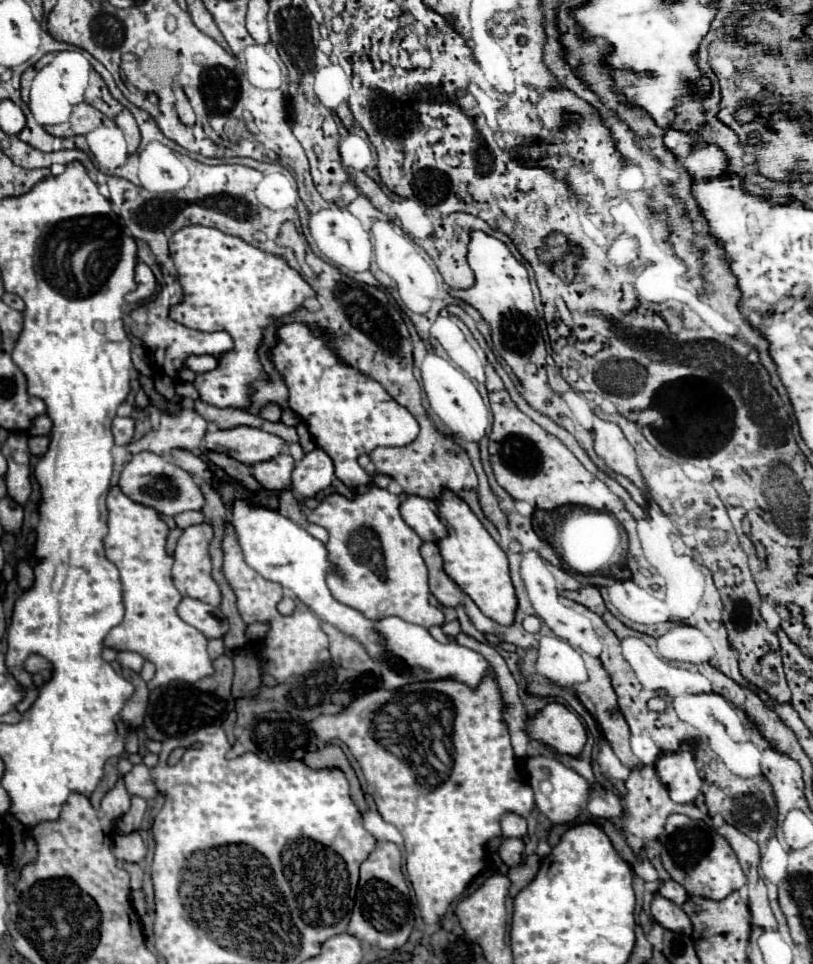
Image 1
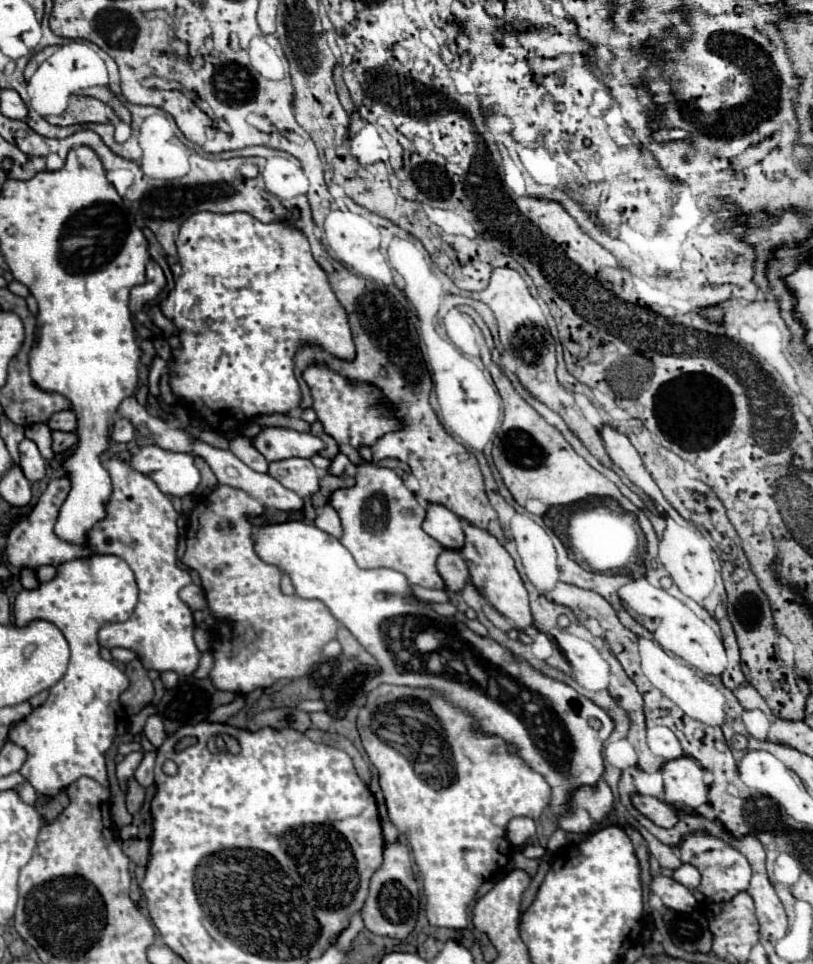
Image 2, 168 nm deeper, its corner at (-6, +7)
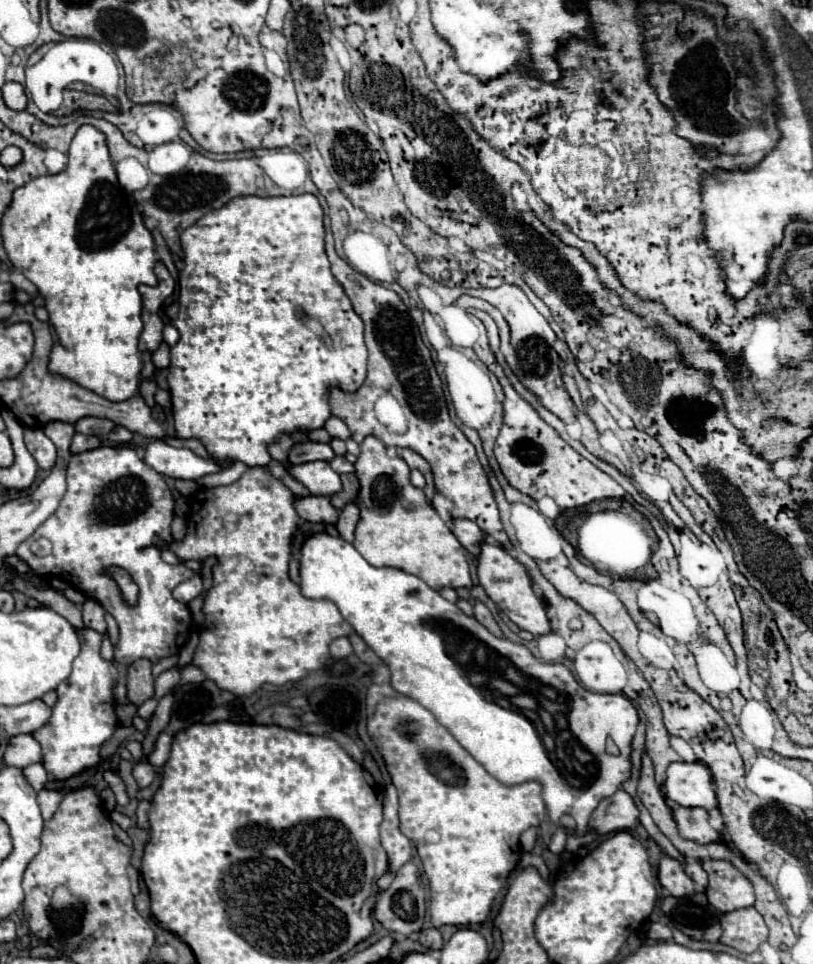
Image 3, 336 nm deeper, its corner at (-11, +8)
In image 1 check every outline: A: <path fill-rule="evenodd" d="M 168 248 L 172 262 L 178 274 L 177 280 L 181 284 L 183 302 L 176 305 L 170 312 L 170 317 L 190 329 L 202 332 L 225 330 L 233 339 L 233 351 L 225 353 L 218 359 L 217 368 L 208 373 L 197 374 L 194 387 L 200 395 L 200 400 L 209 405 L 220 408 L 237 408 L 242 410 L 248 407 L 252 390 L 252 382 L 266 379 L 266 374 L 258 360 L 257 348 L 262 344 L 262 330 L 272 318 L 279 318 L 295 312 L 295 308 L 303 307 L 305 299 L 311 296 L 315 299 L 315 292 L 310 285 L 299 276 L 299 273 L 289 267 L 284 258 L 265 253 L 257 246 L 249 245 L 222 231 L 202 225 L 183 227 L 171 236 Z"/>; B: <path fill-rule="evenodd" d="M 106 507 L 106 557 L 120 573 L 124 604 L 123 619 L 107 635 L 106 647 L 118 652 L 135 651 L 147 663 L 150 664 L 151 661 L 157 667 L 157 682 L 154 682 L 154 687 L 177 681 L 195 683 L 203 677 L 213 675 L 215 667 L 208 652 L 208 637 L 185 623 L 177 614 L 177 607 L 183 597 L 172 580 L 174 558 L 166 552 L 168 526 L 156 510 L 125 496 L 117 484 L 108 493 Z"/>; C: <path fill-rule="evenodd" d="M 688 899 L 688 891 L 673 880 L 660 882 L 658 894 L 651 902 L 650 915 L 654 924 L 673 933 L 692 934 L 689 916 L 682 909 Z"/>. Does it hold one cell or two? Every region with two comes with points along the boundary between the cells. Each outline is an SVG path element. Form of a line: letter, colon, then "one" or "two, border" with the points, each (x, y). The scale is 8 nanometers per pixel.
A: one
B: one
C: two, border (657, 894), (669, 899), (681, 906)

